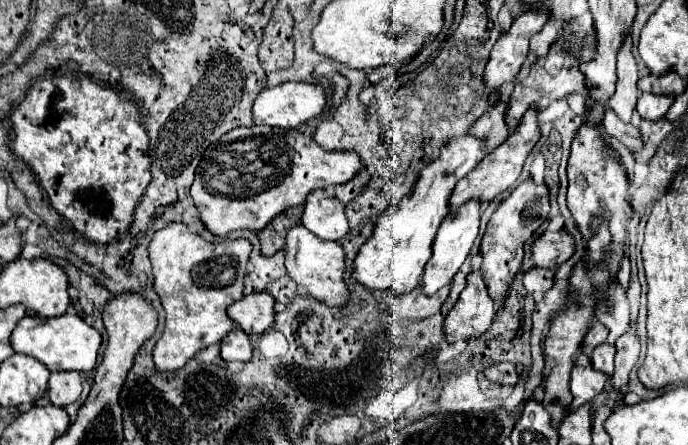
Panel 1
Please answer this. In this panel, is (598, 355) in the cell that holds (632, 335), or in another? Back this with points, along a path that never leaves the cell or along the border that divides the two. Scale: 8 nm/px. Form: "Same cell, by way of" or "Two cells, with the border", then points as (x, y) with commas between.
Two cells, with the border (611, 375), (614, 373), (615, 370), (614, 360), (617, 352), (615, 344)

